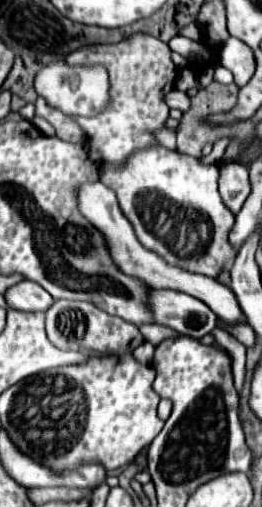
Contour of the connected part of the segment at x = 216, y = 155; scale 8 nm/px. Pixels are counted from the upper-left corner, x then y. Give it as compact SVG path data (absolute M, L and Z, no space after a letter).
M228 137L217 139L213 145L212 152L201 159L202 164L216 164L220 162L229 142L230 139Z

